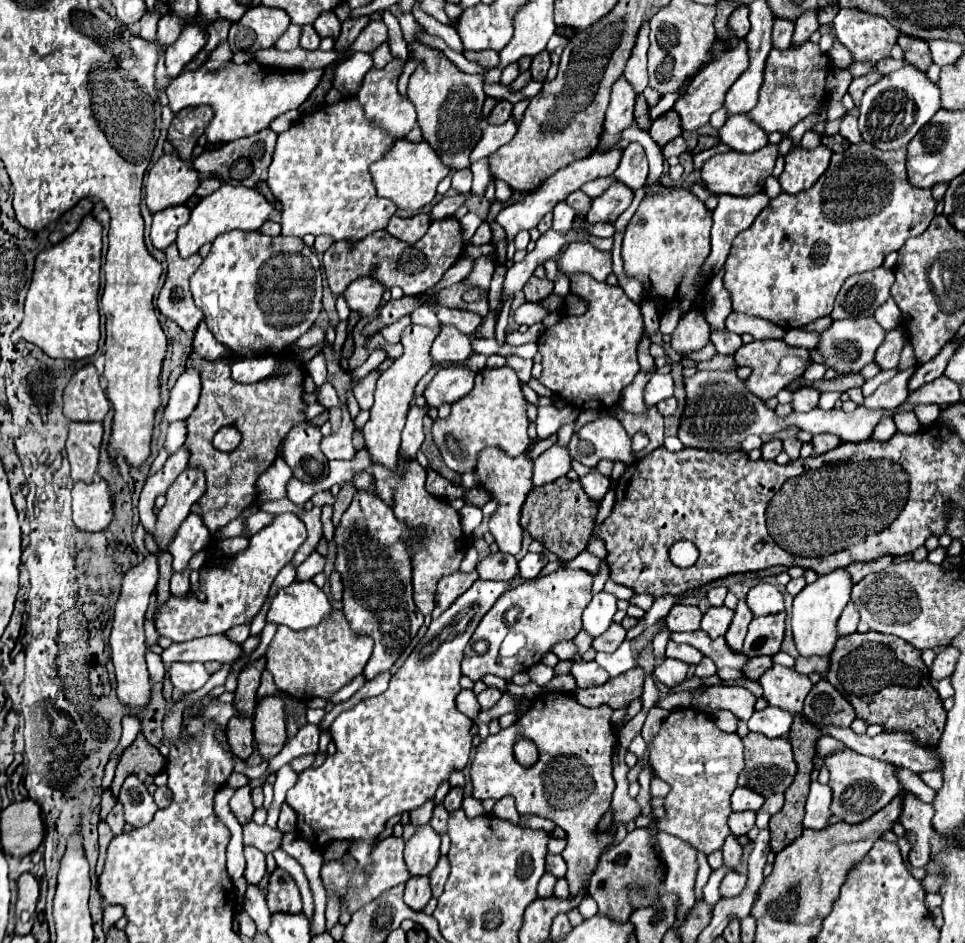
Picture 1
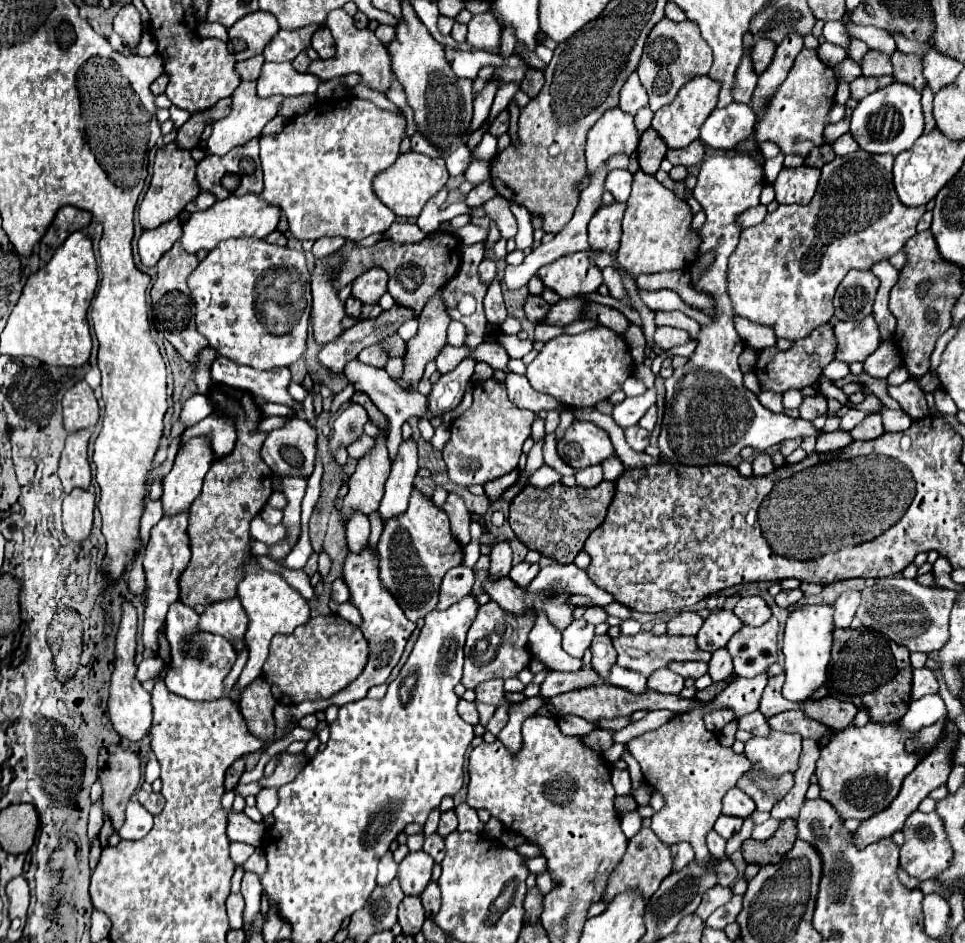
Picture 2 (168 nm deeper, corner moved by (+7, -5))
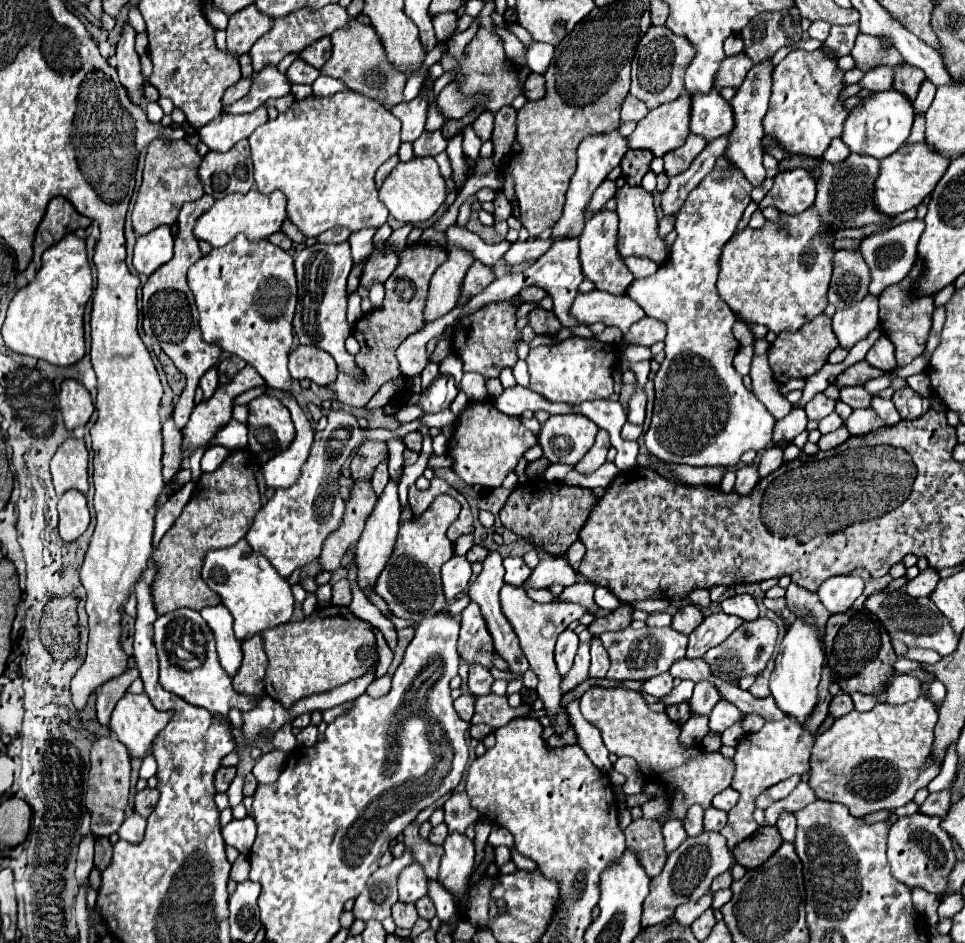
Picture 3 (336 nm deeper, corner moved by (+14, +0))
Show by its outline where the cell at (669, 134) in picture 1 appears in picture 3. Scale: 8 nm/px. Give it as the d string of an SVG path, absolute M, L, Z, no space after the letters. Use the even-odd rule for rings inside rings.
M629 150L621 160L621 168L623 174L627 176L627 184L631 186L641 184L641 178L645 176L645 172L649 172L651 160L653 154L649 150Z

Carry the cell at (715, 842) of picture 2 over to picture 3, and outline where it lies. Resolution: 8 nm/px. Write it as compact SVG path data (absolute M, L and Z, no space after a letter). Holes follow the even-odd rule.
M701 806L689 808L687 818L685 818L685 830L689 836L699 836L703 832L703 808Z

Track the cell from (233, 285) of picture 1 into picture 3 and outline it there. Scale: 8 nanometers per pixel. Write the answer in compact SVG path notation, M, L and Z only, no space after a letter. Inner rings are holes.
M239 234L229 244L213 248L187 272L189 288L195 296L199 310L199 328L205 342L219 346L227 354L243 358L265 380L267 386L279 390L291 390L291 376L287 370L287 356L293 346L293 314L297 304L297 280L293 258L289 252L273 246L269 240L249 240Z

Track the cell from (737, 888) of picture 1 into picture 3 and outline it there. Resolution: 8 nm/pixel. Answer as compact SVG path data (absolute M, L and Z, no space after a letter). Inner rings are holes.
M709 890L703 898L699 898L697 902L687 902L687 904L681 904L677 910L675 910L675 920L683 926L691 926L705 910L711 908L711 898L713 898L713 892Z

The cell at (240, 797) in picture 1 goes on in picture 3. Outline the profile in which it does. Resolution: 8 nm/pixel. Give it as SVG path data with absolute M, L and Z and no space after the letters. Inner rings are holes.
M245 816L241 820L231 820L221 832L227 846L237 848L241 854L249 854L249 848L255 840L255 820L251 816Z

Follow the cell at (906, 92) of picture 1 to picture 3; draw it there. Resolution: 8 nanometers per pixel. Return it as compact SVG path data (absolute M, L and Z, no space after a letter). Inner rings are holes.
M891 88L889 92L873 92L849 112L841 138L851 152L875 156L881 160L905 144L913 126L913 118L915 118L915 108L911 100L907 96L901 96L901 92L897 92L895 88Z

